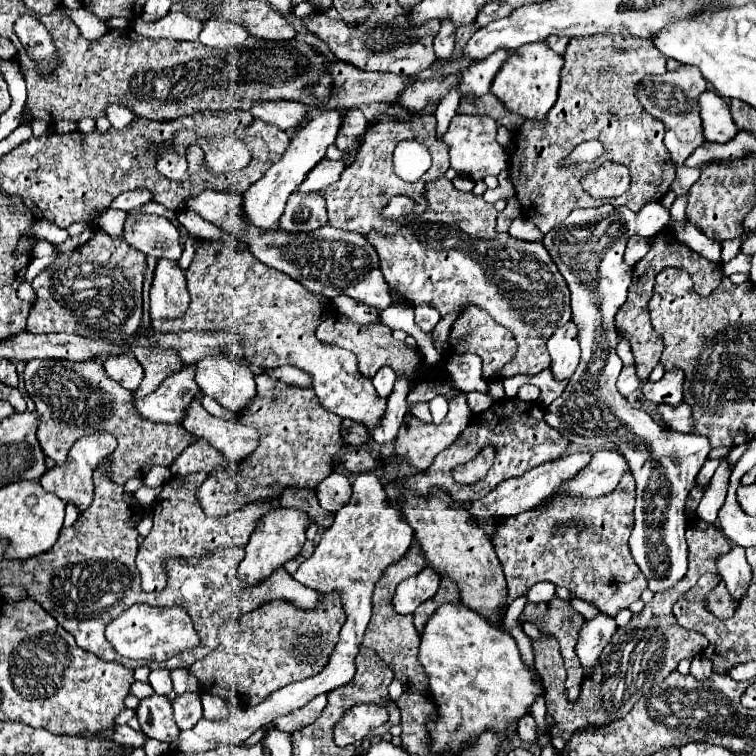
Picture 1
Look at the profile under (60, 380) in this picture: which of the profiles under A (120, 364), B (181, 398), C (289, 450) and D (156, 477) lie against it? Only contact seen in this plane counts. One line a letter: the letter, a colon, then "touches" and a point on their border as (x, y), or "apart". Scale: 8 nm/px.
A: touches (114, 380)
B: touches (151, 419)
C: touches (182, 451)
D: touches (156, 465)

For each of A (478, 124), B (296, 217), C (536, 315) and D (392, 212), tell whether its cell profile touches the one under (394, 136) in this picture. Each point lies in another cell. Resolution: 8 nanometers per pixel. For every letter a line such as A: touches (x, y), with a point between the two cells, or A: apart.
A: touches (447, 152)
B: touches (325, 207)
C: touches (380, 232)
D: touches (382, 214)

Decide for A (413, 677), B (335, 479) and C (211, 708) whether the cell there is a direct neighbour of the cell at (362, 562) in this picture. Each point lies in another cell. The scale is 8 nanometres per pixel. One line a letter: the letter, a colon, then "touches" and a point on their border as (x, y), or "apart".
A: touches (373, 590)
B: touches (347, 501)
C: touches (218, 719)

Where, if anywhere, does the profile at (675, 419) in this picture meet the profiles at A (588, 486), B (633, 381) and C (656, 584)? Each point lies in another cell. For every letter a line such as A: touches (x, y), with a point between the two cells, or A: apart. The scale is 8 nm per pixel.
A: apart
B: apart
C: touches (679, 431)

